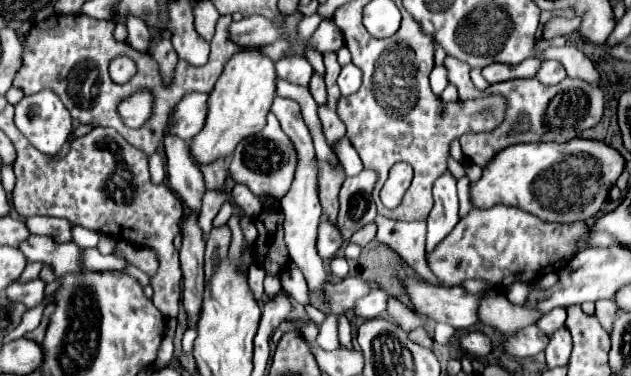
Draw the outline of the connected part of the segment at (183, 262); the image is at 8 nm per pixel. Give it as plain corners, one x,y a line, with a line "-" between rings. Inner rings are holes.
198,212
184,218
182,222
184,242
180,248
180,266
184,278
182,304
188,314
188,328
194,328
200,320
200,308
204,300
204,236
198,228

